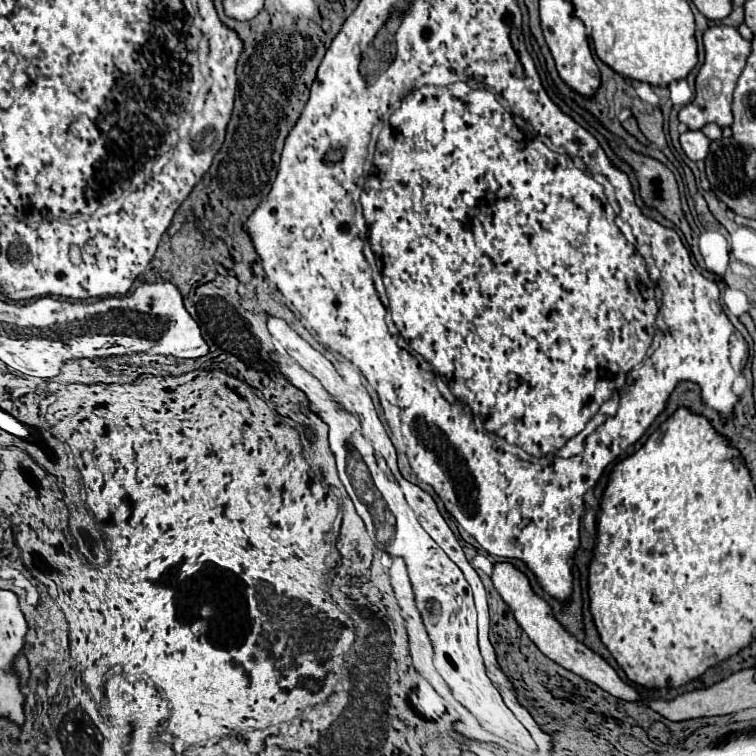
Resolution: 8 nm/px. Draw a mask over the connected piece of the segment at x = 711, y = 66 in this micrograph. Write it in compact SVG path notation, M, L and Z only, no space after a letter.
M724 24L710 26L704 32L702 40L704 40L704 64L696 76L696 98L694 102L686 104L678 114L680 122L684 122L690 130L700 130L708 122L716 122L720 128L732 124L732 112L730 112L732 92L750 54L750 42L744 40L734 26L724 26Z

